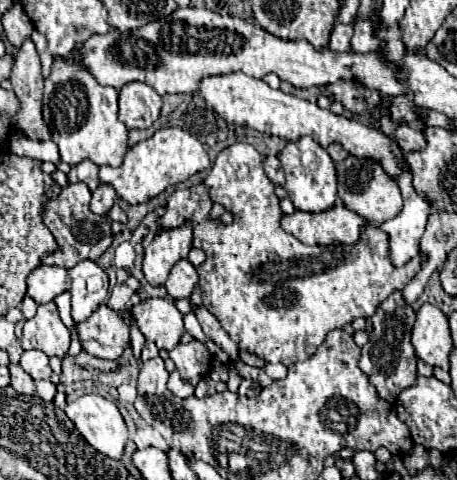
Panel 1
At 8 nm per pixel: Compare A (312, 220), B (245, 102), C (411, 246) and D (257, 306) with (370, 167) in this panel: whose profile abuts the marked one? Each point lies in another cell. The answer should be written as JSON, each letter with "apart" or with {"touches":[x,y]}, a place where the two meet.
{"A":{"touches":[351,209]},"B":{"touches":[376,161]},"C":{"touches":[401,205]},"D":{"touches":[372,222]}}

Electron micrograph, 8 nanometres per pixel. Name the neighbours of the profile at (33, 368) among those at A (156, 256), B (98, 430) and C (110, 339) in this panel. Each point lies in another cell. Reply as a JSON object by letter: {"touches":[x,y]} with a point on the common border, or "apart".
{"A":"apart","B":"apart","C":"apart"}

